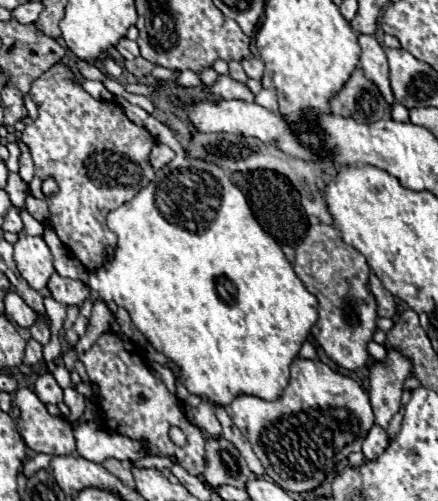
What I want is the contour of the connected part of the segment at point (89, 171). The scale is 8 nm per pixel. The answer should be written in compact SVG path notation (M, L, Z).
M54 64L48 72L44 72L44 76L34 80L30 96L38 104L38 120L28 124L22 132L22 142L28 146L36 168L34 180L30 182L28 190L34 198L42 198L42 190L40 190L42 180L48 176L56 178L60 192L52 198L46 198L50 208L52 228L56 230L62 244L88 270L96 270L104 264L106 248L116 246L116 240L118 240L116 234L106 226L108 212L132 200L154 178L154 170L150 166L148 156L156 140L144 126L134 124L118 104L96 100L88 92L84 92L80 84L72 82L72 72L64 64Z

